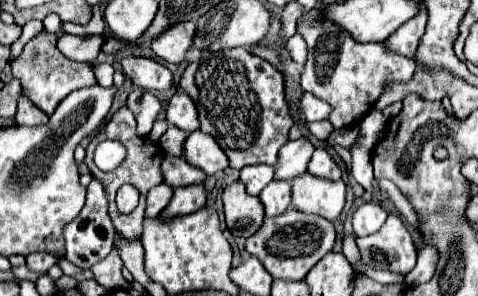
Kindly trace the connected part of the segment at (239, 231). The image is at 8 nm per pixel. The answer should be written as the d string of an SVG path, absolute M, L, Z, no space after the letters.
M234 182L224 188L224 214L226 226L234 236L252 236L264 220L264 206L256 196L250 196L242 182Z

